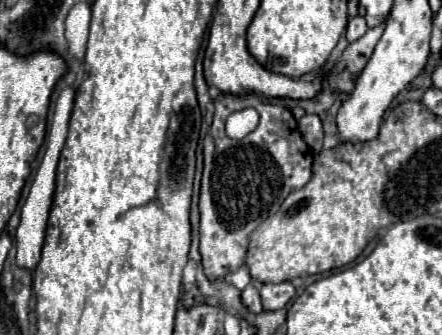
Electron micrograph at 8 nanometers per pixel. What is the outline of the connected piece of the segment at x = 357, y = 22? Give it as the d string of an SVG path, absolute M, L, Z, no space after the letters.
M362 16L350 18L350 20L348 20L348 28L346 28L346 38L348 38L348 42L354 42L354 40L358 40L360 36L364 36L366 30L368 30L368 26L366 26L366 20L364 20Z

